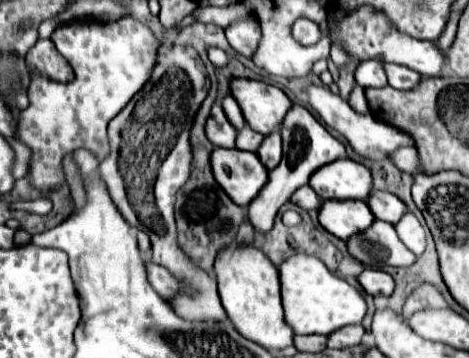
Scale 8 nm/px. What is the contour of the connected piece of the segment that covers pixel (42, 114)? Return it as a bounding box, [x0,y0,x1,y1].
[17,16,157,188]

